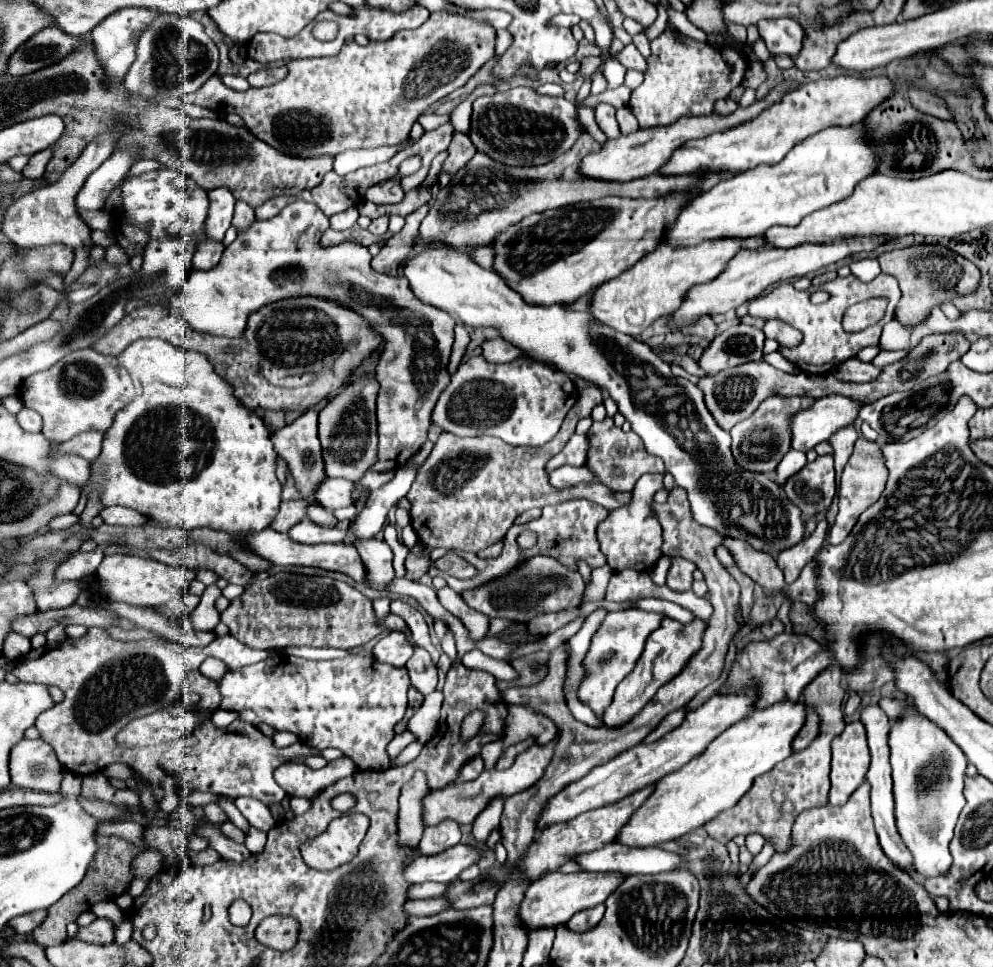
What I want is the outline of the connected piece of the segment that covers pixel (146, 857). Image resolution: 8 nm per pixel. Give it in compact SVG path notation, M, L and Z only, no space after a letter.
M144 851L132 863L132 875L150 881L164 869L164 855L158 851Z

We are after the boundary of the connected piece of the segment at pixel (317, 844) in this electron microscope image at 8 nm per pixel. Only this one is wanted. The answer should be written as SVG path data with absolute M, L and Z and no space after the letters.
M344 813L334 819L318 839L308 841L302 847L304 861L318 871L332 871L342 863L348 863L356 853L368 831L370 819L366 815Z

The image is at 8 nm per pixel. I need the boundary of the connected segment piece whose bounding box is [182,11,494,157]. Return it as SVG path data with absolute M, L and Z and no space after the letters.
M444 11L432 13L430 19L412 31L400 31L394 39L382 43L358 45L354 41L344 43L342 51L334 57L298 59L288 61L288 75L270 87L248 89L244 93L228 89L220 77L208 79L198 91L182 97L182 101L208 107L218 115L238 113L246 119L246 127L260 141L268 143L280 153L294 157L320 157L338 155L346 149L396 145L408 139L414 121L428 111L436 101L448 97L452 91L464 87L468 79L494 57L494 29L474 19L450 15Z

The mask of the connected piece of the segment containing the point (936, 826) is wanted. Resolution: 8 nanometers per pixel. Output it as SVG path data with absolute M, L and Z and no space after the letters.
M916 707L906 709L900 723L894 723L890 729L890 765L892 765L892 779L894 779L894 801L896 801L896 827L900 837L904 839L906 847L914 855L914 867L922 877L936 877L950 869L952 855L948 843L954 835L954 825L958 815L964 807L964 771L966 771L966 757L960 747L934 723L926 717L918 715Z

